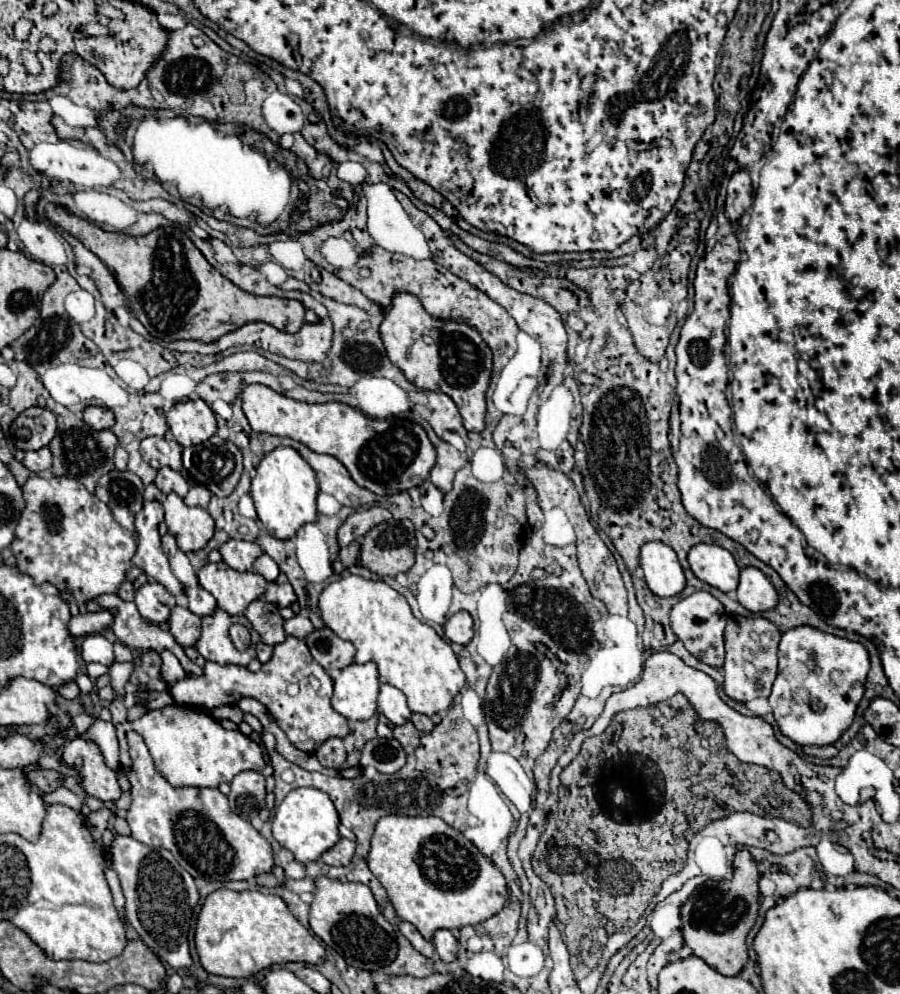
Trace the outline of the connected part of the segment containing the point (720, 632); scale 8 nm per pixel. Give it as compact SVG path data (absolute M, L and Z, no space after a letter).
M694 592L682 598L670 612L670 624L678 640L684 642L686 650L698 660L720 668L724 664L724 628L728 622L726 608L710 592Z

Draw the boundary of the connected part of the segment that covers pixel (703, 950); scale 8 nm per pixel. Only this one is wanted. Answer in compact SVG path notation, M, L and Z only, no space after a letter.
M738 850L734 856L734 876L726 884L706 882L698 886L688 902L682 906L682 934L694 956L702 958L724 976L736 976L748 962L746 936L756 924L758 916L758 864L748 850Z

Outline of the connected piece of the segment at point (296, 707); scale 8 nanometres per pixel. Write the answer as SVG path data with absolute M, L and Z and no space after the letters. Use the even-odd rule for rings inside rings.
M288 636L286 642L274 646L272 658L262 664L258 672L250 672L244 666L220 666L216 662L206 662L204 674L196 678L184 678L174 684L172 698L176 704L184 706L208 706L218 708L224 704L236 704L242 698L254 698L266 706L276 724L286 732L288 740L302 752L314 754L322 742L328 738L346 738L350 734L348 720L340 716L332 704L332 678L326 670L310 656L310 650L304 640ZM296 682L300 692L296 696L286 694L286 684Z

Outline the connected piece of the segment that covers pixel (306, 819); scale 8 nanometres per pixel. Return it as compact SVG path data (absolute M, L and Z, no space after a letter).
M296 788L276 808L272 832L274 832L274 838L296 856L296 860L300 860L302 864L308 864L320 858L322 852L332 848L340 840L338 826L340 826L338 810L326 792L318 788Z

